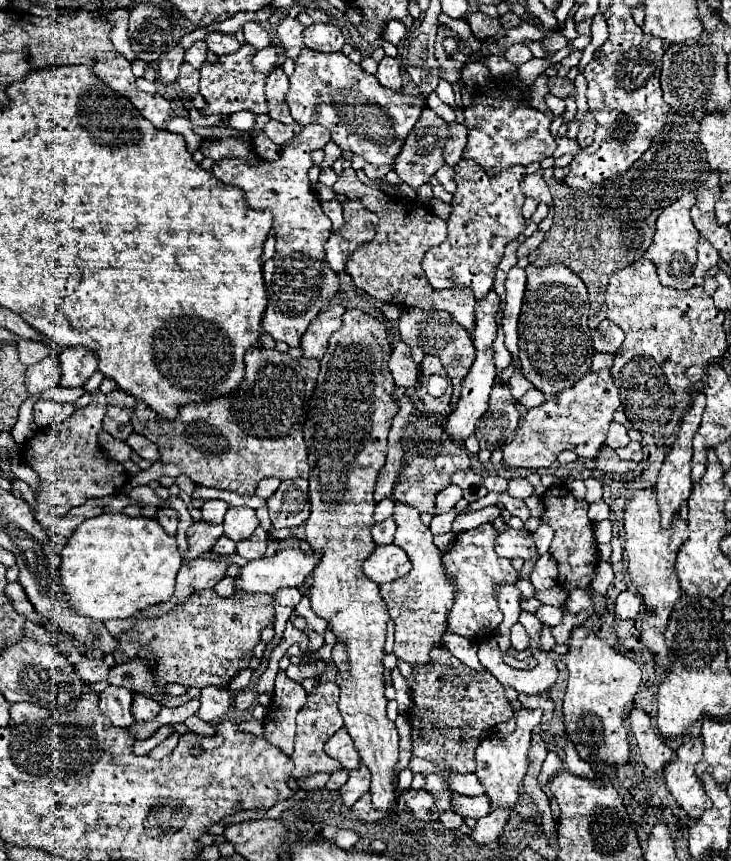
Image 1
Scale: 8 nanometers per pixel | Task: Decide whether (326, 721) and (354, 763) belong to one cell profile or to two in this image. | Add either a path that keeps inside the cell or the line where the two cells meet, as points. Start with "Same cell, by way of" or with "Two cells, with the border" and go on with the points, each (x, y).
Two cells, with the border (343, 768), (338, 761), (332, 759), (325, 752), (324, 747), (330, 740), (330, 737), (333, 737), (340, 729), (344, 728)

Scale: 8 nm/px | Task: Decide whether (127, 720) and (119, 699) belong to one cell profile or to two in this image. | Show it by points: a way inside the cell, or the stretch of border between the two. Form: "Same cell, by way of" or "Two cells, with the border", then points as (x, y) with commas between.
Same cell, by way of (125, 707)

